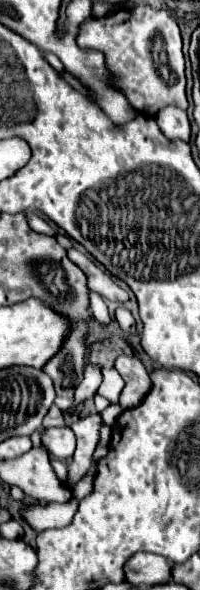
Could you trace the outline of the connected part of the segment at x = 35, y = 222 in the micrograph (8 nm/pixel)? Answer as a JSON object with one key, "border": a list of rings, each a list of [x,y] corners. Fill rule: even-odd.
{"border":[[[27,212],[27,218],[29,218],[33,230],[43,232],[43,234],[47,234],[47,236],[55,236],[55,234],[57,234],[57,228],[53,228],[53,226],[51,226],[49,222],[45,222],[41,216],[35,216],[33,212]]]}

